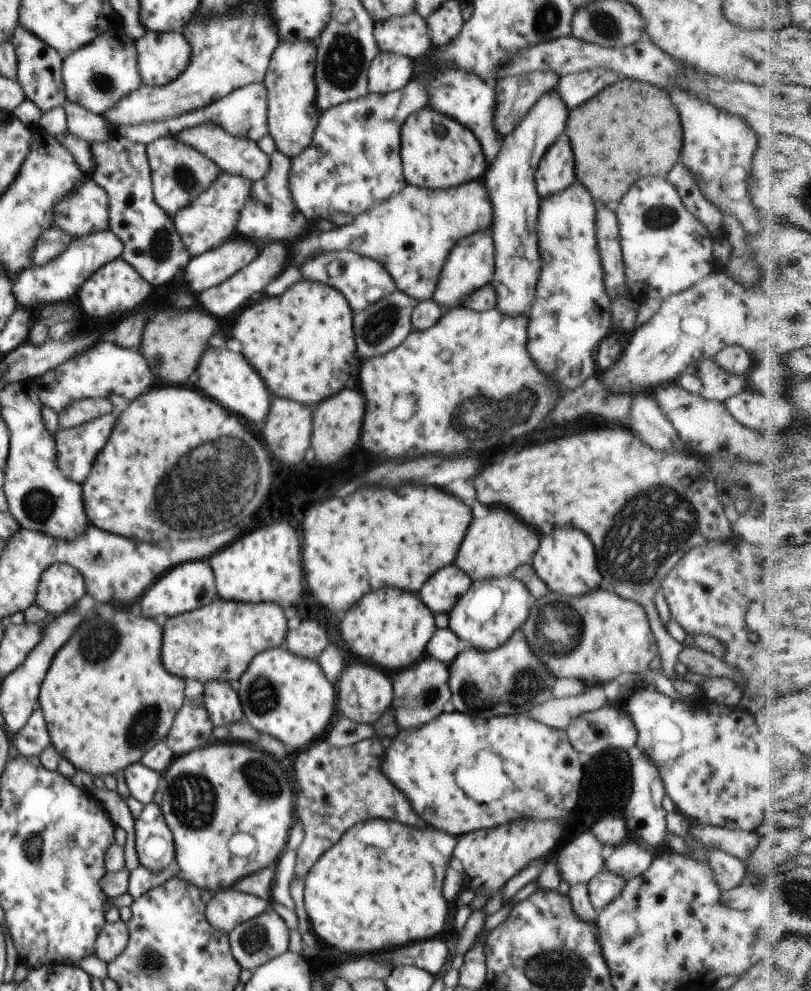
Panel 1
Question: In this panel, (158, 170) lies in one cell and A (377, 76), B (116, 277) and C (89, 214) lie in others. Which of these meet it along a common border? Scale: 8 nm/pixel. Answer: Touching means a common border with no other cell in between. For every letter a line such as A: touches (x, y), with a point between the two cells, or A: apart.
A: apart
B: apart
C: apart

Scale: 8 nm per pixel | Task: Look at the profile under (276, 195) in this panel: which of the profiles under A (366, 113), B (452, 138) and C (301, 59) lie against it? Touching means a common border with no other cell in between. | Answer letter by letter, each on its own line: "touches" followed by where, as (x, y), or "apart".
A: touches (291, 194)
B: apart
C: touches (282, 153)

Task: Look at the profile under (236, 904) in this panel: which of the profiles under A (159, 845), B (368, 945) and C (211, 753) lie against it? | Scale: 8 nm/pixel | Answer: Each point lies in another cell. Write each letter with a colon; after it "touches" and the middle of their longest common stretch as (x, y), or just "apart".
A: apart
B: apart
C: touches (222, 890)

